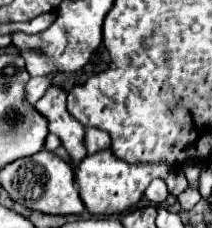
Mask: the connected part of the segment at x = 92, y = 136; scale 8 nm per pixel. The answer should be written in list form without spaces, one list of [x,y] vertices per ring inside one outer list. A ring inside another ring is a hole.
[[[86,129],[86,149],[88,153],[98,153],[106,151],[110,147],[110,135],[100,131],[100,129]]]

